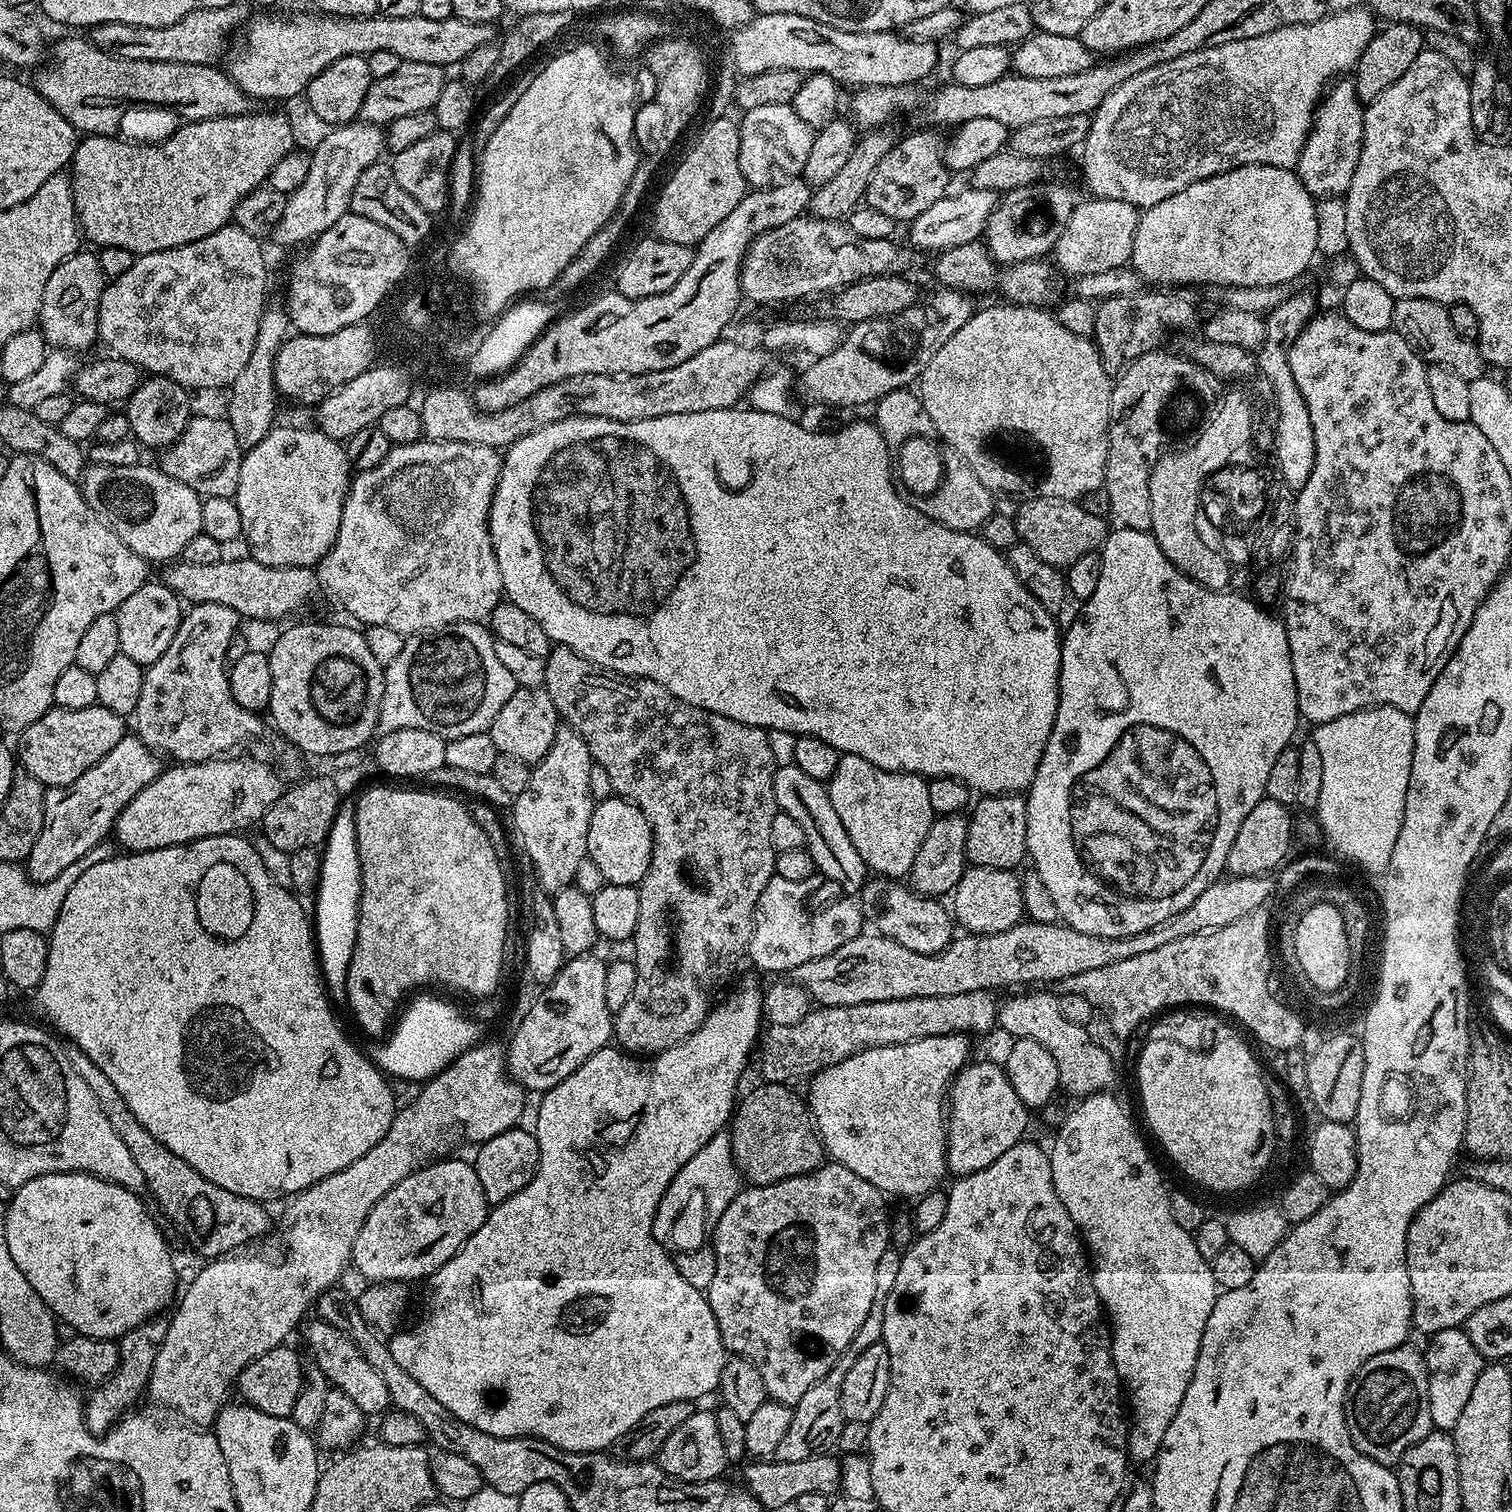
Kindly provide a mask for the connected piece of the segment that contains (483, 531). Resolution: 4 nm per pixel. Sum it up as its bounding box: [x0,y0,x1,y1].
[314,438,504,634]

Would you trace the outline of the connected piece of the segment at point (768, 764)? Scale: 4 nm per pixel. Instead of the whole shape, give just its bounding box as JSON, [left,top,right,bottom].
[542,647,777,1058]

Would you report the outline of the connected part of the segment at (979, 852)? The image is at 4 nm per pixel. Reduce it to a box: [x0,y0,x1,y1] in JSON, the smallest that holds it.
[966,794,1028,870]

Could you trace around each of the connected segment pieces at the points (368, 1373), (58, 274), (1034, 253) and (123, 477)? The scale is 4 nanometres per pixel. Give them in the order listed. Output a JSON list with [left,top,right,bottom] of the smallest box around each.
[[303,1318,390,1414],[38,250,106,354],[983,182,1077,266],[82,462,204,562]]

